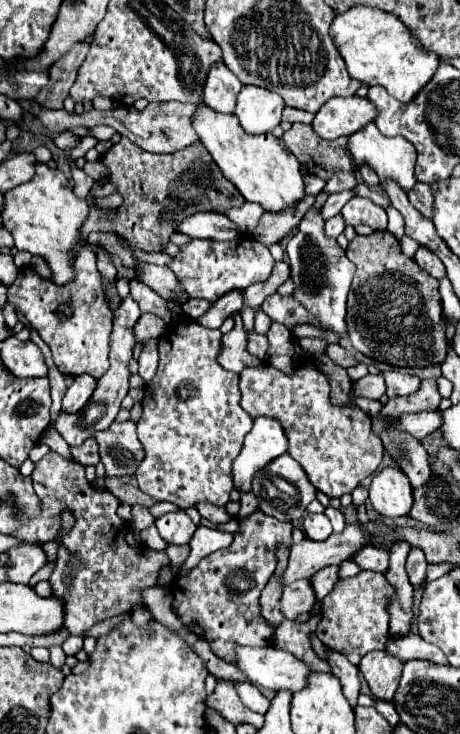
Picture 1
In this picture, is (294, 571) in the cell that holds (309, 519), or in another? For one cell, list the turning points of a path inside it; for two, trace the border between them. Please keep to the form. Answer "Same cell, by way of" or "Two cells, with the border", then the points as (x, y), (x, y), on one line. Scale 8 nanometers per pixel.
Two cells, with the border (305, 539), (315, 541), (327, 540), (333, 533)

